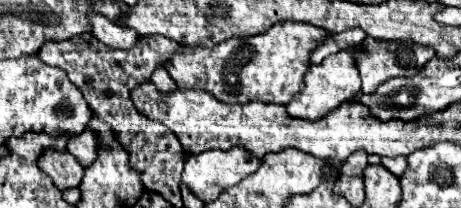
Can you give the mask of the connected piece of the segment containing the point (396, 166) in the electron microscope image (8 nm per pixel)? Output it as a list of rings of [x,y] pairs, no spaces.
[[[382,158],[382,166],[384,168],[388,168],[394,176],[402,176],[402,172],[404,172],[404,168],[408,166],[408,162],[406,162],[406,158]]]

